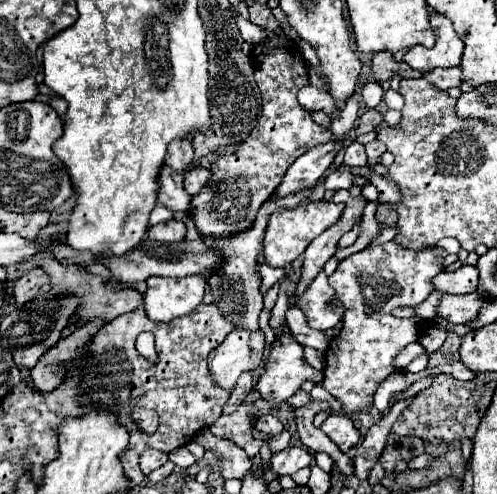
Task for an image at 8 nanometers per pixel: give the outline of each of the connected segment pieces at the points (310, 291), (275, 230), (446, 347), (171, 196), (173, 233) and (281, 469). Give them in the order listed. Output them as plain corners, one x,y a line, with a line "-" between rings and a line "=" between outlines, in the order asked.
323,272
317,274
317,278
311,282
311,286
305,290
305,294
295,302
307,316
307,324
315,330
329,330
333,328
341,316
343,308
337,304
331,304
333,288
327,284
327,276
=
321,200
321,202
303,202
297,206
297,210
275,210
269,216
269,226
263,240
265,262
273,268
289,266
295,258
299,258
305,252
311,240
315,240
321,232
325,232
329,226
333,226
339,220
343,208
345,208
343,204
=
447,332
447,340
443,342
443,346
437,352
429,354
429,364
427,368
435,368
441,364
451,364
451,362
459,362
459,346
461,346
461,338
455,332
=
163,166
159,174
159,198
157,200
165,204
171,212
183,212
189,218
193,218
191,196
183,188
183,176
173,172
169,166
=
169,220
165,224
157,224
157,226
151,226
147,236
155,242
181,242
185,240
185,224
179,222
179,220
=
291,446
291,448
285,448
285,450
277,452
277,454
273,454
273,458
271,458
271,470
275,474
279,474
279,476
283,476
283,474
295,474
297,470
309,466
309,462
311,462
311,454
309,454
307,448
295,448
295,446

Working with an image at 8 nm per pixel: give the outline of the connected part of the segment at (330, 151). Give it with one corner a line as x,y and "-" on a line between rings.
327,142
307,150
307,154
299,156
287,170
281,186
275,190
271,198
285,198
287,194
295,194
305,188
313,188
317,180
331,166
335,154
343,148
343,142

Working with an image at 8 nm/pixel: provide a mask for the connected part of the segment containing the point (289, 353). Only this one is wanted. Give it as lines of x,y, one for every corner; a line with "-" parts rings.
285,328
281,338
273,342
271,346
271,354
269,354
269,360
267,360
267,366
265,366
265,372
259,376
259,382
257,382
257,390
261,392
261,398
269,404
281,404
281,402
287,402
291,396
295,396
299,390
301,390
301,384
303,382
315,382
319,384
323,380
323,372
321,370
315,370
303,356
303,348
301,344
297,344
291,336
289,336
289,330

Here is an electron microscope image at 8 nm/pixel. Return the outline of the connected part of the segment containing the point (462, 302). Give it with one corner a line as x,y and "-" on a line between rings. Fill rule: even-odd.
473,292
473,294
445,294
437,314
441,318
445,318
447,322
453,324
467,324
467,322
475,322
481,310
481,294

